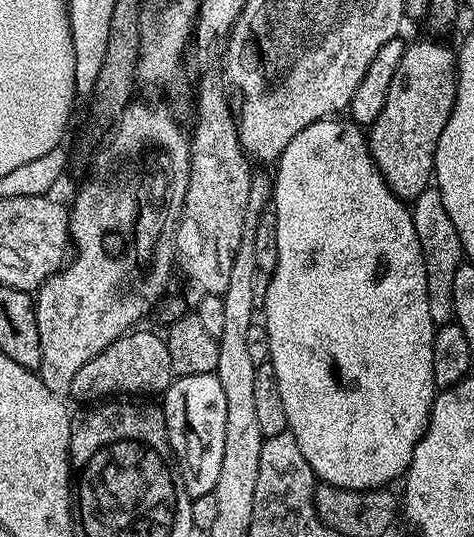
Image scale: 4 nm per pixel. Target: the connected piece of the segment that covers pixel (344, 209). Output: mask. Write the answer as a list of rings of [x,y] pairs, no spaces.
[[[349,118],[316,120],[311,122],[311,126],[299,130],[299,134],[295,134],[281,151],[280,158],[275,161],[275,168],[277,176],[272,177],[271,211],[277,220],[277,265],[268,277],[269,285],[263,288],[263,323],[271,338],[269,363],[279,382],[279,398],[283,398],[283,410],[287,410],[288,431],[299,442],[299,450],[303,450],[303,458],[307,458],[318,481],[360,492],[384,488],[392,485],[392,480],[400,481],[409,469],[415,446],[429,425],[435,395],[431,362],[435,325],[427,310],[427,270],[423,262],[423,250],[419,246],[419,234],[415,234],[413,213],[410,205],[386,186],[383,174],[369,153],[366,129],[360,124],[354,124]]]

